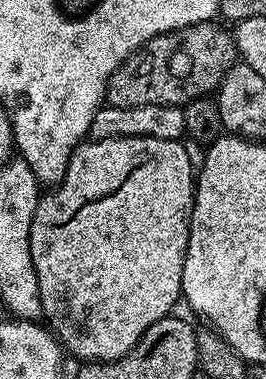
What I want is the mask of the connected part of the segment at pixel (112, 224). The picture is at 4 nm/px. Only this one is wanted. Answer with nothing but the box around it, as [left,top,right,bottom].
[31,134,195,363]

